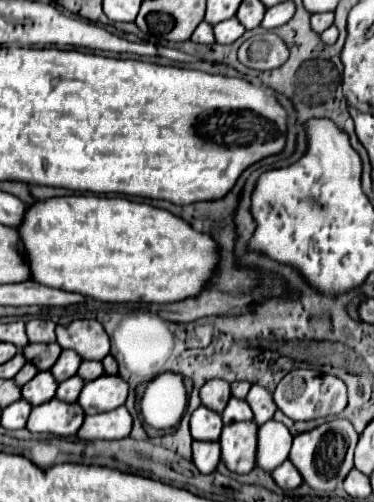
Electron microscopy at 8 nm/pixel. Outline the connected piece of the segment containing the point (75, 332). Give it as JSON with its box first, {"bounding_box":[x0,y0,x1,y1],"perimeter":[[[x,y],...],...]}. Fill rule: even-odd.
{"bounding_box":[57,320,109,360],"perimeter":[[[73,320],[67,326],[57,326],[57,342],[61,348],[75,350],[83,360],[103,360],[109,354],[109,336],[97,320]]]}

